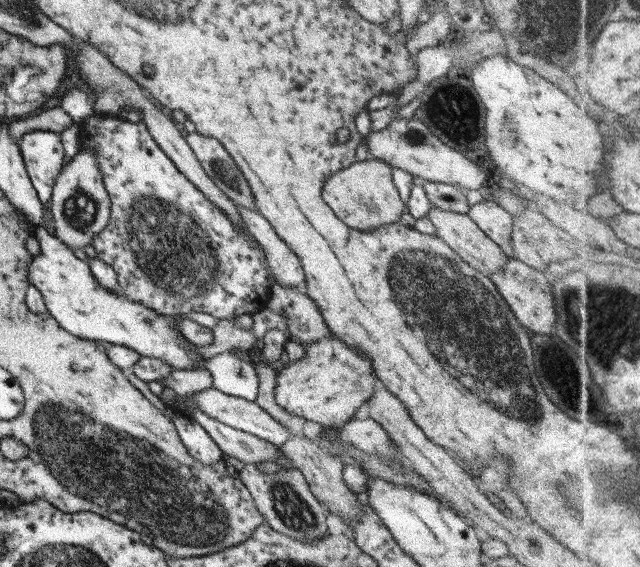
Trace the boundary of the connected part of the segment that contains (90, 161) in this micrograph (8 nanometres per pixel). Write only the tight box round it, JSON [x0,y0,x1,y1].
[49,148,111,251]

